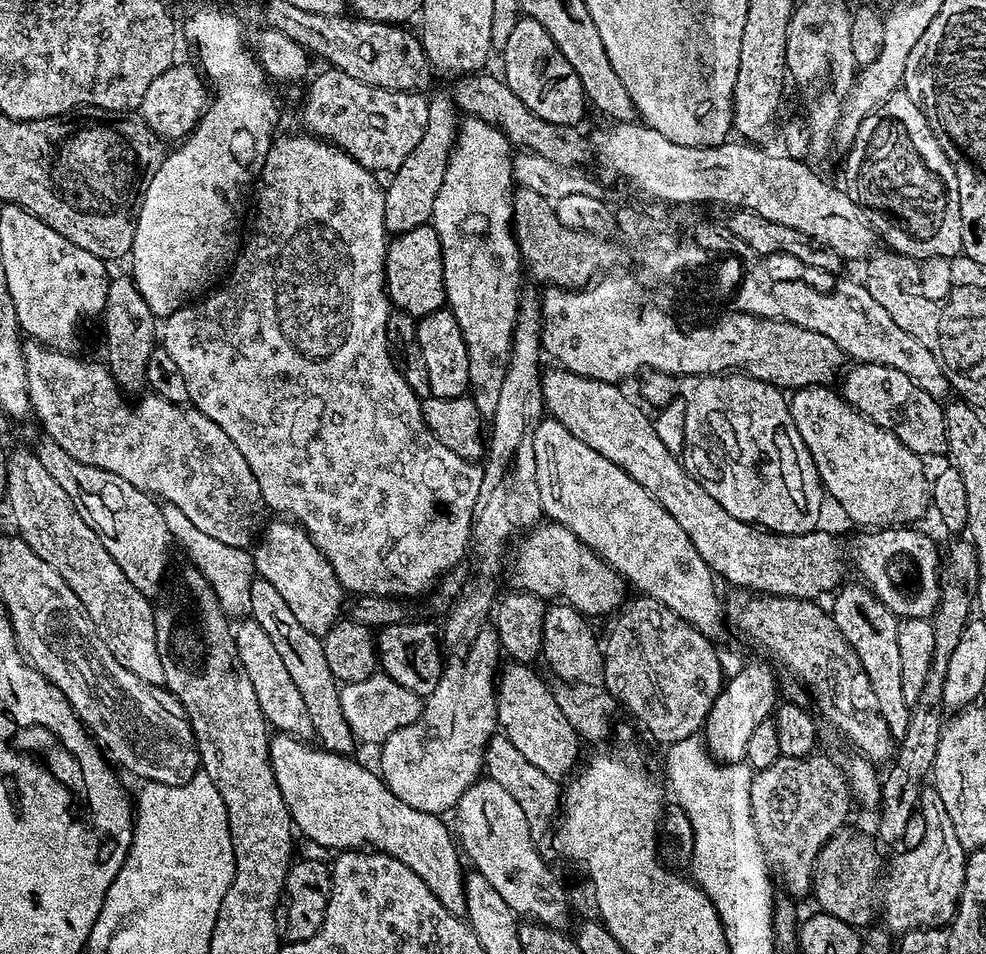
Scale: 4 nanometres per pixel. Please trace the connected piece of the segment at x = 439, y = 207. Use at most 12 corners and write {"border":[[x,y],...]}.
{"border":[[465,117],[430,221],[481,415],[522,299],[514,146]]}

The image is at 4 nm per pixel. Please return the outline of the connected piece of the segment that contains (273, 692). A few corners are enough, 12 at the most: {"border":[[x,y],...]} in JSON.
{"border":[[253,618],[234,642],[265,720],[305,742],[312,717],[270,636]]}

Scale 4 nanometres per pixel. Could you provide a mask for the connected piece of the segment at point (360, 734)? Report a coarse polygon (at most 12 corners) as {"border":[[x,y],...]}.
{"border":[[383,672],[344,684],[355,739],[381,743],[416,721],[419,693]]}

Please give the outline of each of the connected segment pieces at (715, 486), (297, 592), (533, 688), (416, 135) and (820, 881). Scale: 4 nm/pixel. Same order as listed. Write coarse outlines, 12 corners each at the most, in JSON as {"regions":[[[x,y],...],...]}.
{"regions":[[[684,378],[682,463],[734,518],[811,532],[826,493],[781,389]],[[295,521],[265,527],[255,573],[322,638],[345,589]],[[531,663],[499,677],[498,724],[538,770],[567,777],[582,739]],[[335,67],[309,86],[308,130],[395,172],[422,142],[429,97],[366,90]],[[935,787],[926,838],[884,860],[846,826],[816,859],[819,911],[860,930],[939,928],[968,865]]]}

